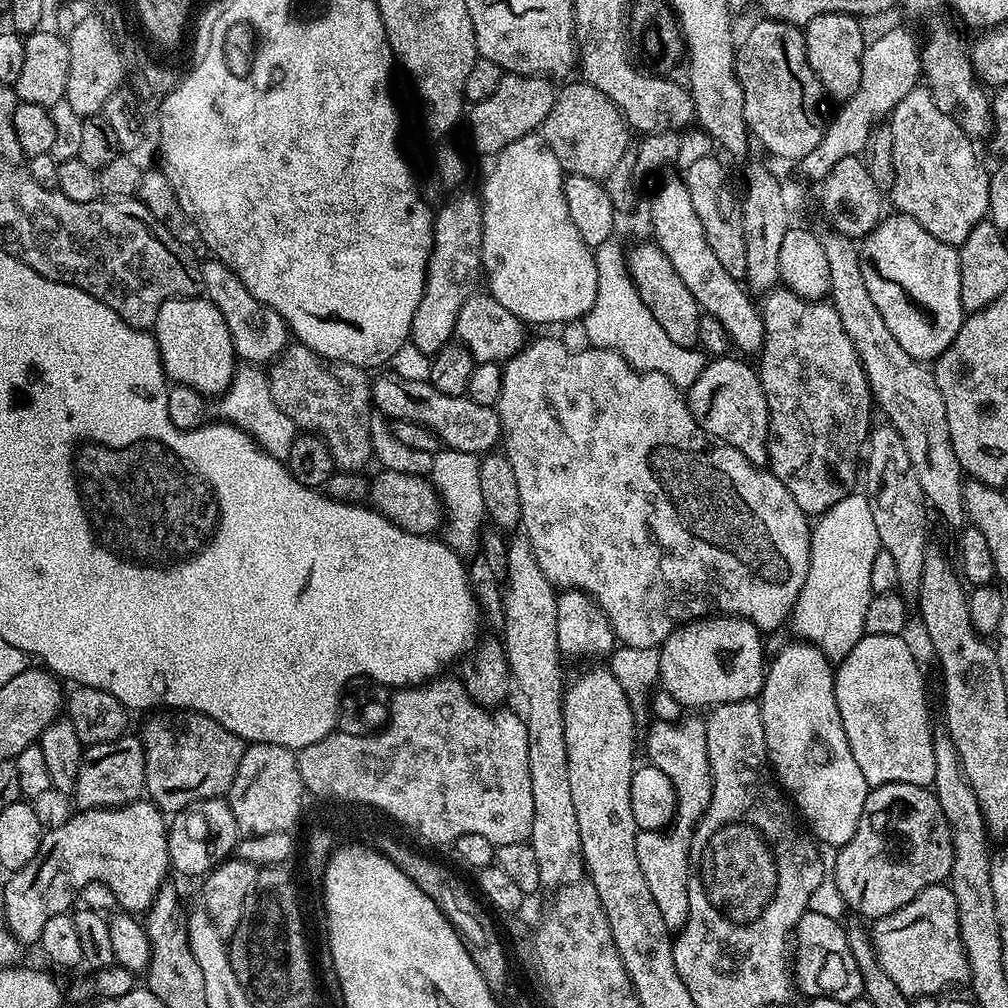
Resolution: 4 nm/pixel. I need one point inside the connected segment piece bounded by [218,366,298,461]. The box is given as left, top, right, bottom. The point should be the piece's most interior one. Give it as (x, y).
(246, 402)

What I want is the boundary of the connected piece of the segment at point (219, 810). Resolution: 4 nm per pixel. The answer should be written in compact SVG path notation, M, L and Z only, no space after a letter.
M211 796L208 800L199 800L190 806L186 806L180 812L171 817L168 824L168 863L176 868L184 876L197 876L203 878L218 864L233 855L238 843L238 829L234 822L234 814L230 810L227 799L219 796Z

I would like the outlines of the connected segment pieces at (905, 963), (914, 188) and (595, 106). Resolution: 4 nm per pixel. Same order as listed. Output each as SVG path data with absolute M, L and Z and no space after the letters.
M947 883L932 884L924 888L906 906L894 910L894 914L886 914L871 925L872 945L878 954L878 962L882 962L882 970L890 974L894 986L902 990L910 998L916 996L935 997L945 988L964 986L970 981L970 962L966 958L966 950L962 946L960 927L958 926L958 902L954 902L954 894Z
M917 86L898 102L890 117L890 127L893 132L893 160L894 160L894 184L890 191L892 204L901 216L914 218L922 230L934 234L942 242L959 246L966 242L966 234L974 230L974 226L988 216L988 182L989 169L980 165L976 157L974 142L942 110L938 110L938 102L934 102L931 92L927 87Z
M587 82L579 83L568 84L557 91L554 106L544 119L542 135L567 175L602 182L606 174L614 170L622 154L630 150L630 129L618 106L614 106L614 102L610 102L602 90Z

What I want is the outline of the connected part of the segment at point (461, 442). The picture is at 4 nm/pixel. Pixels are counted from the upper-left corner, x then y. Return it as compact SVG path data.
M382 376L377 381L375 379L372 401L375 409L387 419L416 421L436 433L437 439L447 449L456 449L460 453L481 455L491 451L503 435L500 416L495 408L479 405L467 394L442 394L422 378L406 381L398 376Z

